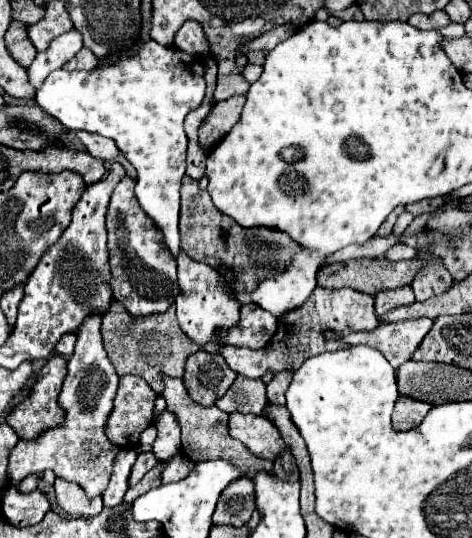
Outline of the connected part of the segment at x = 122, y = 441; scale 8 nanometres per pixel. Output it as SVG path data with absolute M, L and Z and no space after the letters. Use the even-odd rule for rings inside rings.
M124 375L114 399L106 435L122 449L134 449L140 433L152 425L152 409L156 393L138 375Z

